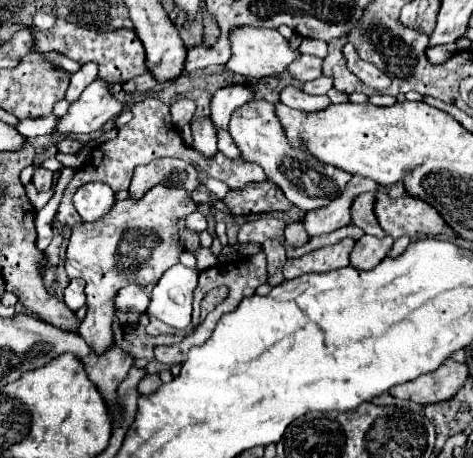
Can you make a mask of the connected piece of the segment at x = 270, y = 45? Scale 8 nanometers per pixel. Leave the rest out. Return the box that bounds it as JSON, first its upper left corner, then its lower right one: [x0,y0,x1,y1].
[227,27,301,81]

